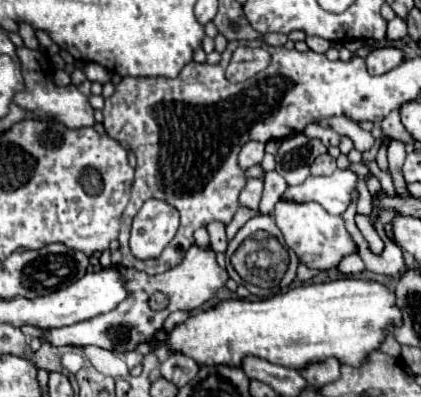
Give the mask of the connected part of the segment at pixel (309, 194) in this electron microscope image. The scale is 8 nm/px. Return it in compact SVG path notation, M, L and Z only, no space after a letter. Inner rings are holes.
M348 167L348 169L336 169L328 177L312 177L310 175L304 183L300 183L296 187L288 187L286 193L282 195L282 199L316 201L328 213L342 215L348 209L360 179L364 179L368 183L372 179L372 173L360 177L356 171L352 171Z

